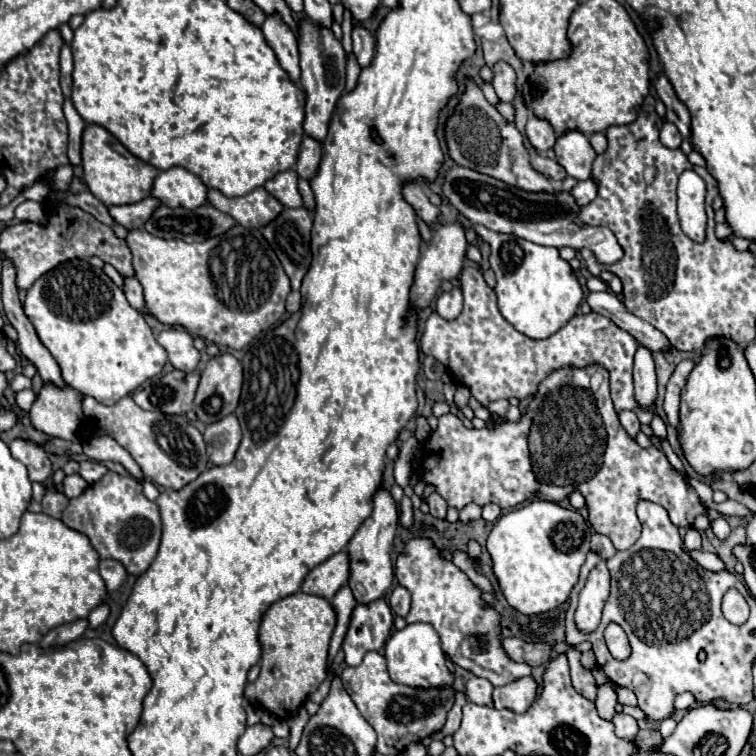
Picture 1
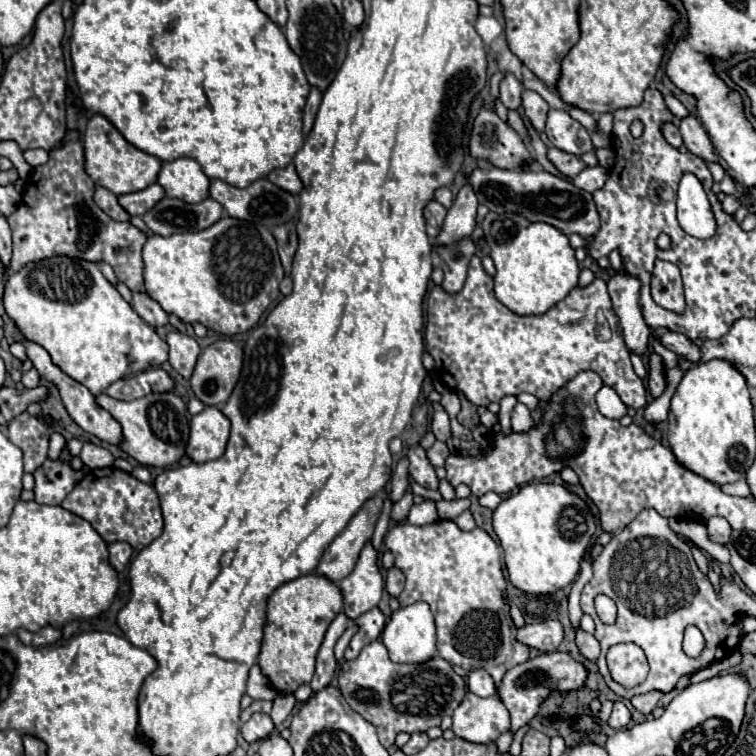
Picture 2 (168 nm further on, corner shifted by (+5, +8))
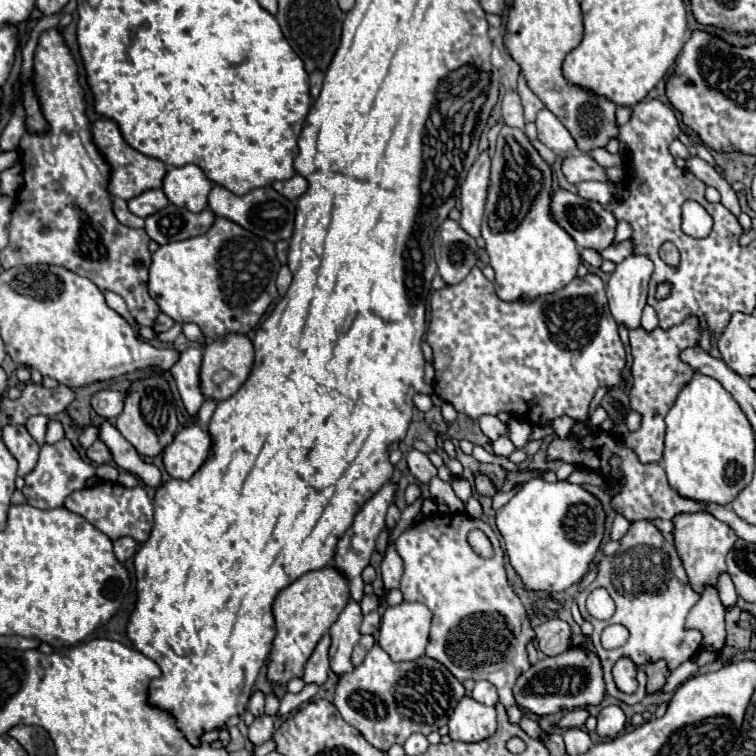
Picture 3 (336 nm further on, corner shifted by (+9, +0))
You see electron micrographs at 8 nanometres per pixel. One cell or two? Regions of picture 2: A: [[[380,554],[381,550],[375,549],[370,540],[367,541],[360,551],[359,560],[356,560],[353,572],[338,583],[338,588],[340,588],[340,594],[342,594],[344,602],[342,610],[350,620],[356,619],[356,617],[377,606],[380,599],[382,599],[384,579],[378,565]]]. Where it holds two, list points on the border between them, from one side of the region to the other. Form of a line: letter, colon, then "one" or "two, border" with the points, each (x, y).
A: one

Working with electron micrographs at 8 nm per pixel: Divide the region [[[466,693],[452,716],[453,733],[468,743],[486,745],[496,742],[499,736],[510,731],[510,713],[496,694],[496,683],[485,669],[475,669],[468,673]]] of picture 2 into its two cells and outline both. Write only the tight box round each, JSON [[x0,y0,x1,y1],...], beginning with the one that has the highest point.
[[466,669,496,697],[452,689,510,745]]

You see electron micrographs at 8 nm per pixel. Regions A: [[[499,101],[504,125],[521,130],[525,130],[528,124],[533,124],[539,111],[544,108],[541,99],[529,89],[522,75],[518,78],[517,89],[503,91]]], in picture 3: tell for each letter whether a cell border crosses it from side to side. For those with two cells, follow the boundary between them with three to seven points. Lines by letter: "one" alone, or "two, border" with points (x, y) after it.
A: two, border (516, 90), (522, 104), (523, 116), (528, 123)

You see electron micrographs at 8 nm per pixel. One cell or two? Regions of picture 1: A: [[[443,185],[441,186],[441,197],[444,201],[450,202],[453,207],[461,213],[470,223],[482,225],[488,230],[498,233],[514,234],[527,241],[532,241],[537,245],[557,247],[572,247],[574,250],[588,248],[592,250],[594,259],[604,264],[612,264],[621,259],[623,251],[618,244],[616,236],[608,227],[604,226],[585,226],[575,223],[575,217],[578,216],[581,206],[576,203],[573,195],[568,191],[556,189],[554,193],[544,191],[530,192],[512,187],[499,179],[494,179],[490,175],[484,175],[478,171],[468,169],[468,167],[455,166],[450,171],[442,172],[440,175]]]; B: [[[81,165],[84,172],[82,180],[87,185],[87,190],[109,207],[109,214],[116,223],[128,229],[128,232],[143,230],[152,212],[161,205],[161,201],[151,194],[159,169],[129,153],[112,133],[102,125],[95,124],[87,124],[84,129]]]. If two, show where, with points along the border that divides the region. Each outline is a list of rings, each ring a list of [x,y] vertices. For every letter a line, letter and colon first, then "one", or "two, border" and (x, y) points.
A: one
B: two, border (150, 194), (135, 202), (112, 205), (109, 208)

